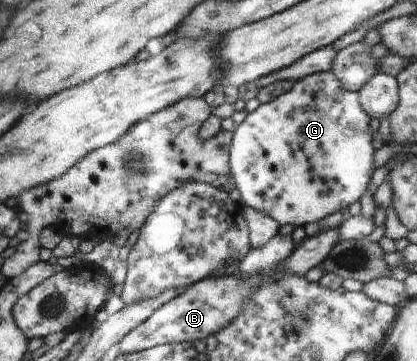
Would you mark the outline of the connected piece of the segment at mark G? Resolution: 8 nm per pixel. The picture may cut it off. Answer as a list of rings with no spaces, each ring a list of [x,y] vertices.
[[[331,71],[319,72],[302,78],[288,92],[281,94],[269,103],[261,104],[259,108],[247,114],[245,120],[239,126],[237,125],[229,152],[230,174],[233,176],[233,180],[235,180],[236,190],[240,193],[242,205],[248,205],[259,212],[265,213],[275,222],[278,222],[280,226],[288,224],[296,228],[318,222],[325,216],[337,212],[337,210],[347,211],[348,206],[358,202],[366,192],[374,174],[373,159],[378,145],[377,135],[371,131],[371,120],[363,111],[363,108],[361,108],[361,104],[359,104],[357,91],[343,89],[339,80],[335,78]]]

